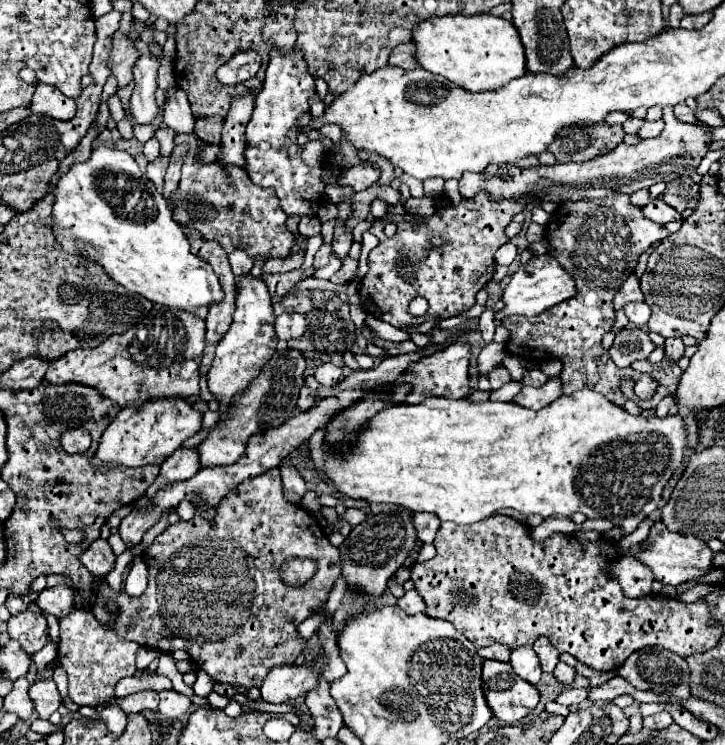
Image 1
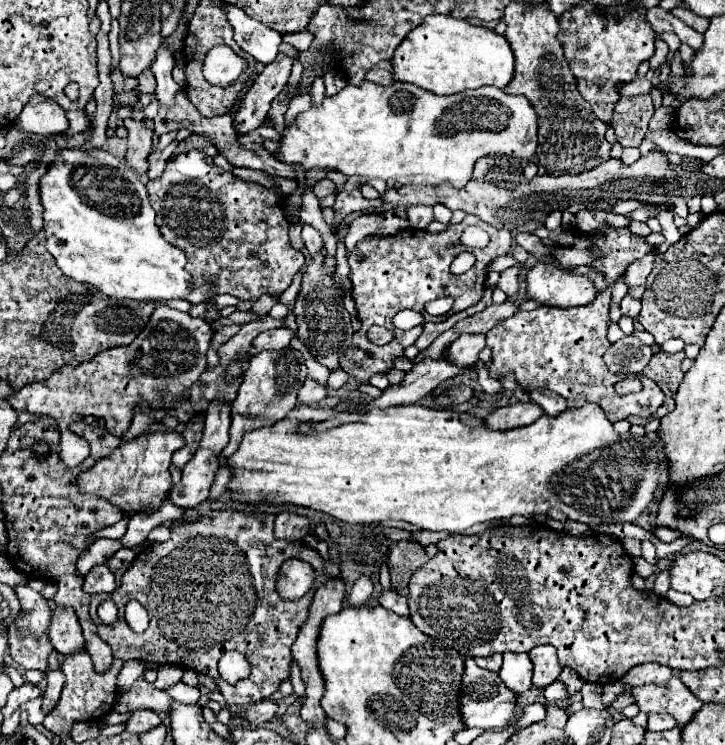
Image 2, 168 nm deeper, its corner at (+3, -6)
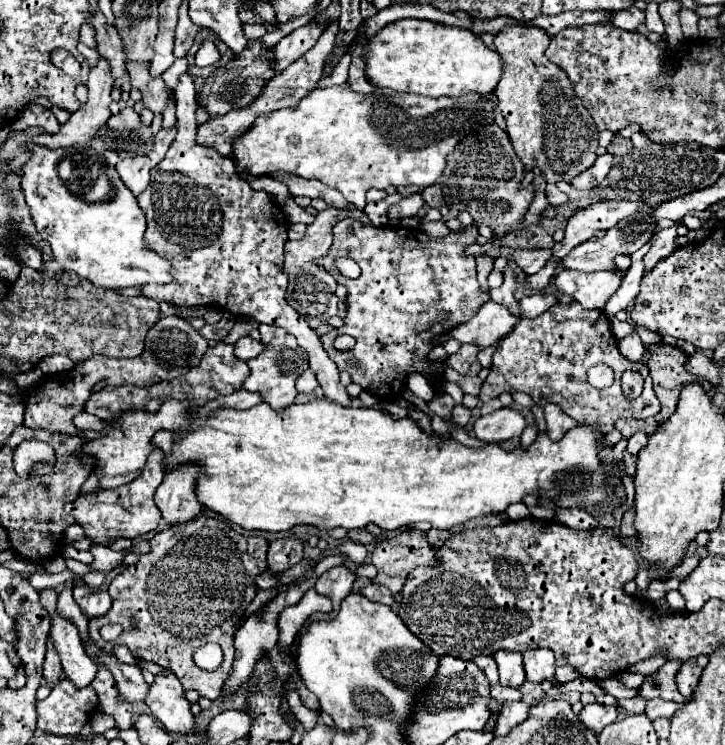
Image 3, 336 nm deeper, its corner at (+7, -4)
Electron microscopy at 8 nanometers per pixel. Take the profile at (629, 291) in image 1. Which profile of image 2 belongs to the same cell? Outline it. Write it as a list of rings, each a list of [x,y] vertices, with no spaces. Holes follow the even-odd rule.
[[[649,252],[647,256],[643,256],[641,260],[635,260],[635,262],[627,268],[623,280],[625,280],[627,288],[629,288],[629,296],[641,300],[641,296],[643,296],[643,292],[645,292],[645,280],[647,280],[651,268],[653,268],[653,260],[655,260],[655,254]]]

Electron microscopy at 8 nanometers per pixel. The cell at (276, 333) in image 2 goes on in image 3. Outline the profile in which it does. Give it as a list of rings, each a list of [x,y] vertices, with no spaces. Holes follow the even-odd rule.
[[[245,336],[245,338],[241,338],[241,340],[235,344],[235,356],[241,358],[243,362],[247,362],[247,360],[251,360],[251,358],[257,358],[257,356],[263,352],[263,348],[265,348],[265,346],[263,346],[259,340],[253,340],[253,338]]]

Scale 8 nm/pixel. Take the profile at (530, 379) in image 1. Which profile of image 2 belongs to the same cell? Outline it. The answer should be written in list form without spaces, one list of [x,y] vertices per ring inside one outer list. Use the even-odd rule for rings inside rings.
[[[535,388],[535,390],[529,392],[529,396],[531,396],[531,400],[537,402],[537,404],[545,410],[545,414],[549,414],[549,416],[557,416],[557,414],[561,414],[561,412],[567,408],[565,400],[563,400],[561,396],[557,396],[555,392],[547,390],[547,388]]]

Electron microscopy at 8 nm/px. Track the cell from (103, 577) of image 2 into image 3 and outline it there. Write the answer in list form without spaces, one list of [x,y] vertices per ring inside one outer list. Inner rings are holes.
[[[75,586],[73,588],[73,598],[79,604],[81,612],[85,614],[85,618],[89,618],[89,620],[105,616],[111,608],[111,596],[105,590],[99,590],[97,594],[91,594],[89,586]]]

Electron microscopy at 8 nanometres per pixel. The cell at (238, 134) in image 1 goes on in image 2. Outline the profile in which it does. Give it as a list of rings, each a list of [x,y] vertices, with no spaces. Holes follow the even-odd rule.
[[[281,54],[273,64],[265,66],[265,70],[253,80],[245,98],[239,100],[239,108],[233,116],[233,128],[239,136],[257,130],[271,106],[271,100],[285,88],[287,78],[291,74],[293,56]]]

